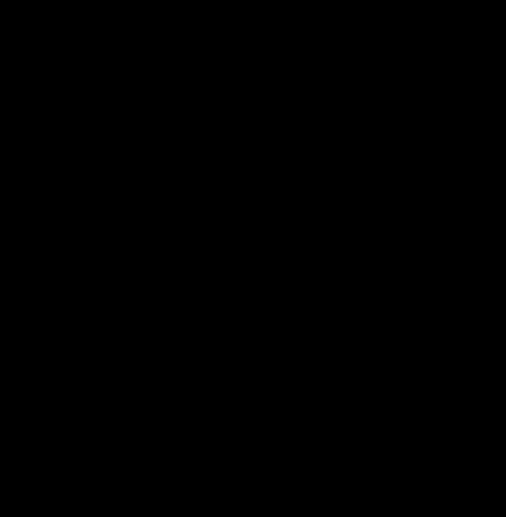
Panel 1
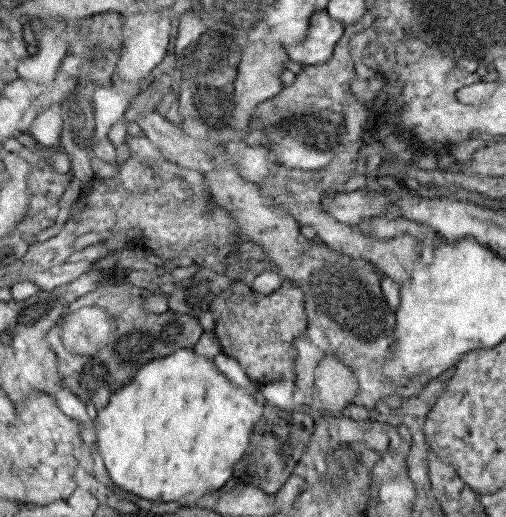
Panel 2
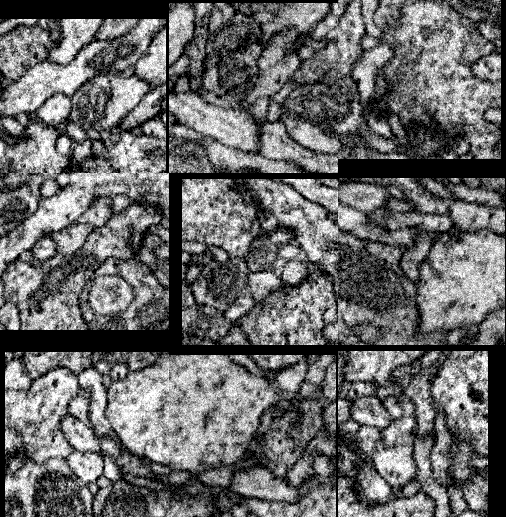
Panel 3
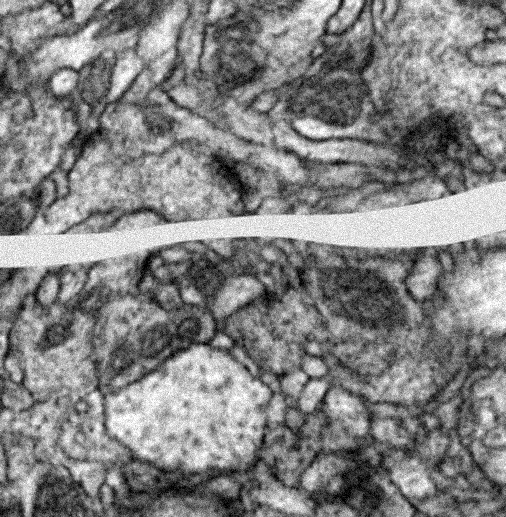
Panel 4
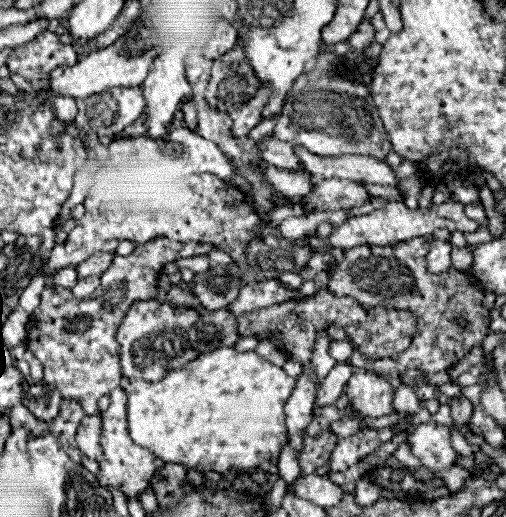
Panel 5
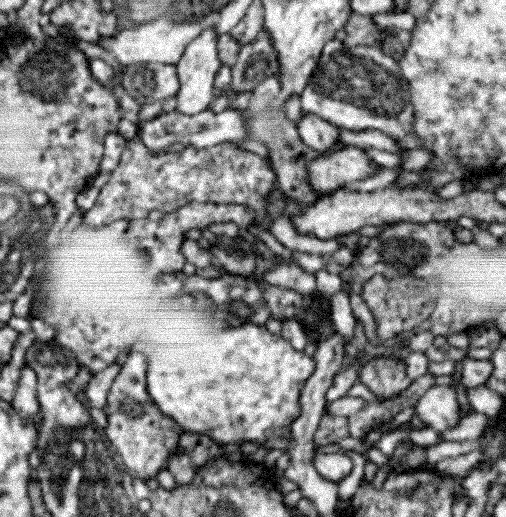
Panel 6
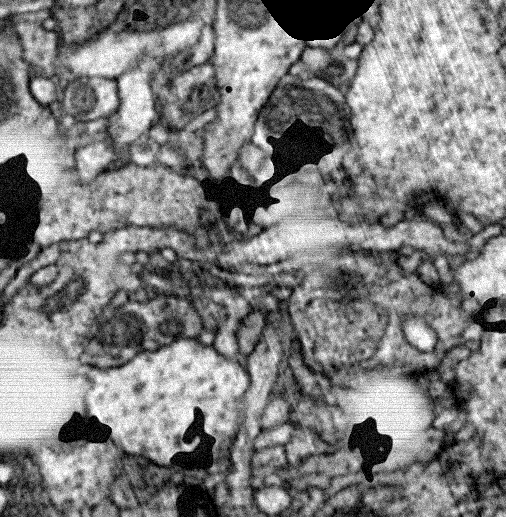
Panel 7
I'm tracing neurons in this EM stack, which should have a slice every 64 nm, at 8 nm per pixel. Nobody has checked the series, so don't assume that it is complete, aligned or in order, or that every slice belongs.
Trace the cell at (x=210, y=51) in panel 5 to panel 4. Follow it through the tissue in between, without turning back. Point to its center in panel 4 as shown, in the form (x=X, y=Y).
(x=223, y=7)

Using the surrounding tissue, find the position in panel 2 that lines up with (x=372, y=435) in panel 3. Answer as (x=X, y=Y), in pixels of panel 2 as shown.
(x=374, y=458)

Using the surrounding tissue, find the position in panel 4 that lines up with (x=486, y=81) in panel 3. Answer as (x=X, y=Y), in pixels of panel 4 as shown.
(x=481, y=66)

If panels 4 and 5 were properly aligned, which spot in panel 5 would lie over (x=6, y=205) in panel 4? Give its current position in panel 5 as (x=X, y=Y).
(x=25, y=236)

